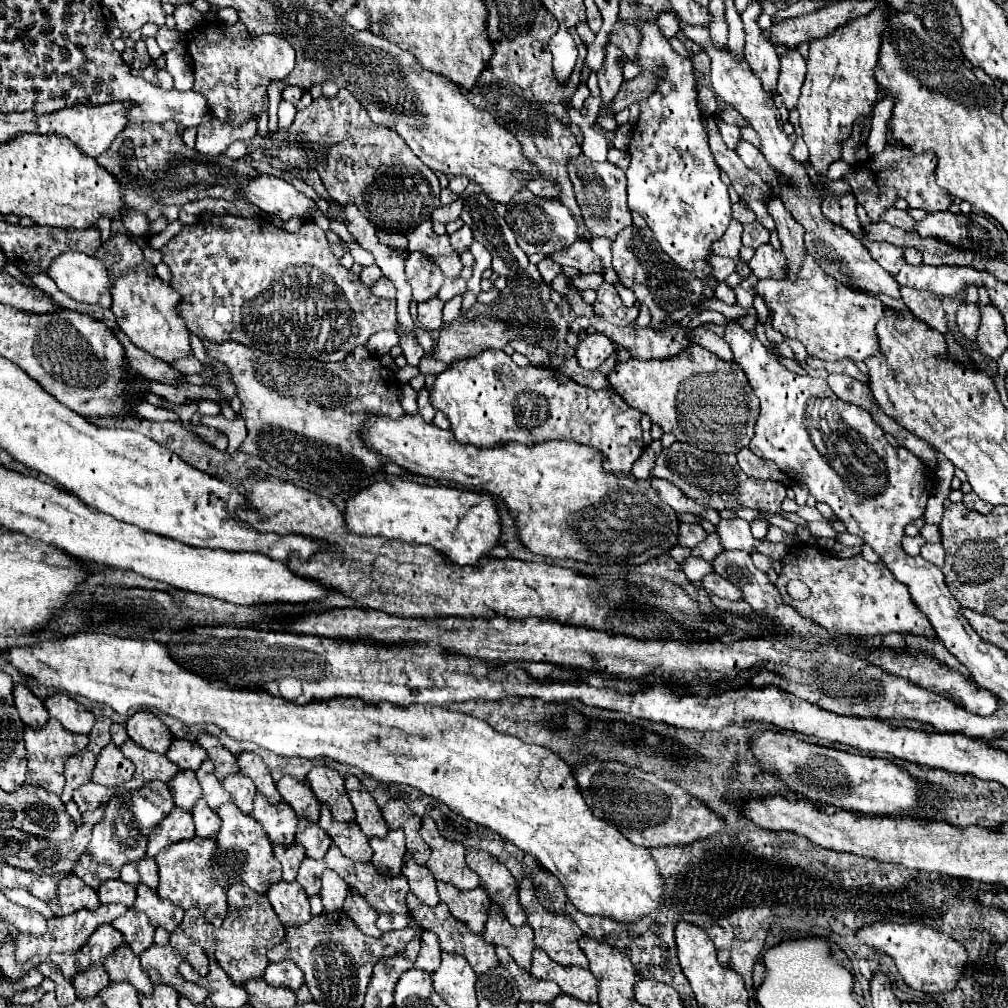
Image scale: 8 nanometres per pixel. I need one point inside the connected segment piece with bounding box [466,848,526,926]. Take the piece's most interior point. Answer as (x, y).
(502, 887)

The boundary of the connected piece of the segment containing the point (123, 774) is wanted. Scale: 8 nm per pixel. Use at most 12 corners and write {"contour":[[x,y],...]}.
{"contour":[[110,742],[98,754],[92,782],[126,784],[134,764]]}

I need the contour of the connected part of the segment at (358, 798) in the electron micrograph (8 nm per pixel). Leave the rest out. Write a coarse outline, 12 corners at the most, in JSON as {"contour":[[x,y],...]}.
{"contour":[[348,774],[346,790],[356,824],[368,838],[388,834],[380,808],[364,784]]}

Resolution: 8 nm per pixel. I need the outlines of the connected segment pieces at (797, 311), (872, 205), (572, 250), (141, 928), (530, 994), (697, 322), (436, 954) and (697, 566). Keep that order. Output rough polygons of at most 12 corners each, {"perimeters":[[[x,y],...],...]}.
{"perimeters":[[[804,258],[794,282],[758,280],[774,330],[810,356],[880,354],[890,314]],[[888,144],[846,176],[872,222],[898,198],[944,212],[936,156]],[[580,240],[552,254],[560,266],[582,274],[604,274],[602,260]],[[132,908],[112,926],[136,954],[154,942],[154,926]],[[498,946],[500,966],[514,976],[524,1002],[552,1002],[560,994],[552,980],[536,980]],[[705,311],[691,319],[689,327],[703,324],[725,326],[726,318],[716,311]],[[424,930],[414,968],[436,972],[442,950],[434,932]],[[688,556],[680,566],[688,580],[712,572],[710,562]]]}

